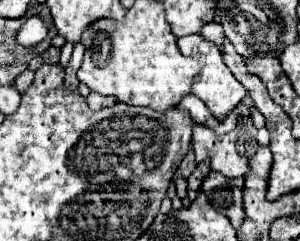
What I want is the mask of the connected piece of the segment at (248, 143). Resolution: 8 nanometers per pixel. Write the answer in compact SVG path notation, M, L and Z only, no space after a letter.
M247 118L247 120L239 120L237 128L231 130L229 134L225 136L217 136L211 128L205 128L201 124L195 124L193 126L193 152L195 152L195 162L203 162L203 160L209 160L211 162L211 170L213 172L219 172L227 178L239 178L239 176L245 176L249 172L249 158L257 152L259 144L255 140L257 136L257 128L253 126L253 122Z

